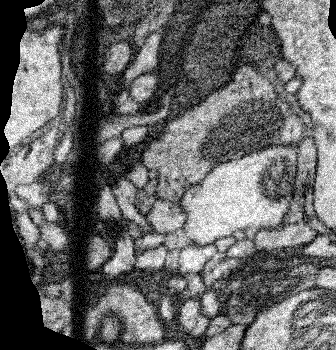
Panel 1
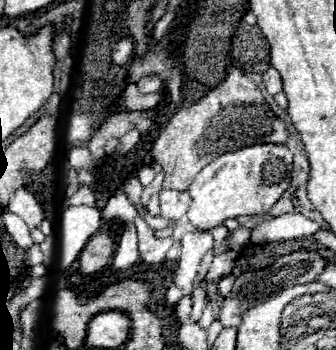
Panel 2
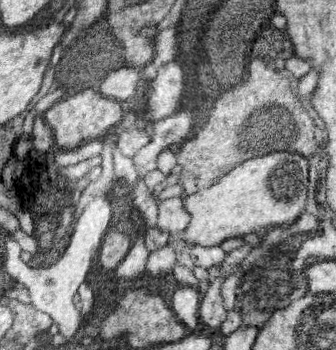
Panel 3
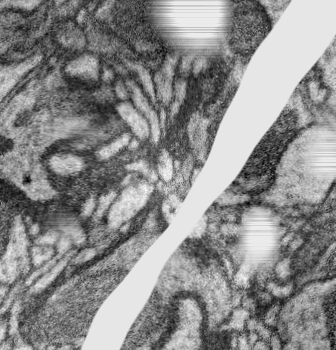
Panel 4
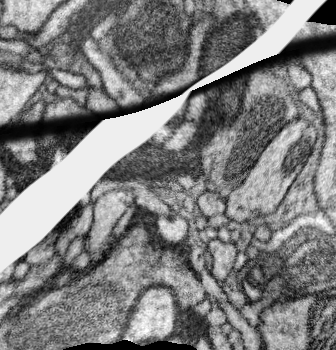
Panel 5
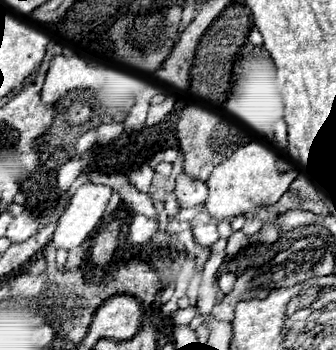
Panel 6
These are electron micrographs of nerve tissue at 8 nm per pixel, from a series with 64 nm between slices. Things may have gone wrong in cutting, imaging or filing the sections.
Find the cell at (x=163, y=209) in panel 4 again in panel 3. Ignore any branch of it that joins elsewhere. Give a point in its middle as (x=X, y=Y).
(x=135, y=261)

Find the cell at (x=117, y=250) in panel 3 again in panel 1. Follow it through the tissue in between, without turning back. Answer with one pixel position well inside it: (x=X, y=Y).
(x=95, y=251)

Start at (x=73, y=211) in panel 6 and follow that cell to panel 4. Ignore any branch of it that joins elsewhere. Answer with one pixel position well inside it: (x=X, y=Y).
(x=135, y=197)

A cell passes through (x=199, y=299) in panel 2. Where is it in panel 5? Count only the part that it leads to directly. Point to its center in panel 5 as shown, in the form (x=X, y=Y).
(x=218, y=317)

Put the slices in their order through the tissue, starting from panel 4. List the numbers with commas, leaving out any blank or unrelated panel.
4, 5, 6, 2, 1, 3

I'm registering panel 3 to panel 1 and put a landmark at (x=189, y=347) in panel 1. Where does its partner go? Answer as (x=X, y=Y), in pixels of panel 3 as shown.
(x=206, y=347)

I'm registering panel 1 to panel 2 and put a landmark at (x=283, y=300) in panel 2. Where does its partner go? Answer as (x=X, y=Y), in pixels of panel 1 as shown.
(x=295, y=301)

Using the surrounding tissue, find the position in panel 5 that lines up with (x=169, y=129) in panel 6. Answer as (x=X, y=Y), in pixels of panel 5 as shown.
(x=187, y=161)

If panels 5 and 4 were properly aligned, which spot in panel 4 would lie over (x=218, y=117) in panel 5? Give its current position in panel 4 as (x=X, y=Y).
(x=192, y=95)

